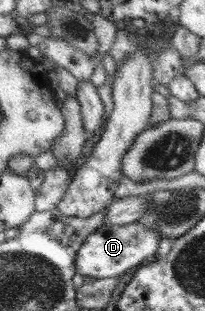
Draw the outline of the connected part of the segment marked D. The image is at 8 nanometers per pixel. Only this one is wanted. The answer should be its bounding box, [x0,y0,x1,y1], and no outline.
[75,223,158,278]

